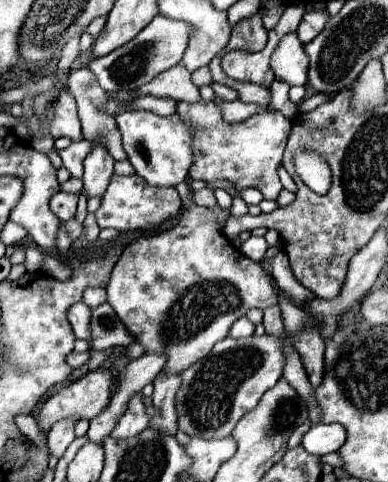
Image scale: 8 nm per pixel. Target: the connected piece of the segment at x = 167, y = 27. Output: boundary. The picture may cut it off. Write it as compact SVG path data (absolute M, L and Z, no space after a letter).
M156 16L134 40L124 44L122 48L116 48L114 52L106 56L92 58L88 62L88 68L98 78L98 84L106 92L118 92L118 90L138 90L140 86L148 84L156 74L176 66L182 60L182 54L188 46L190 38L190 26L186 22L170 20L166 16Z

